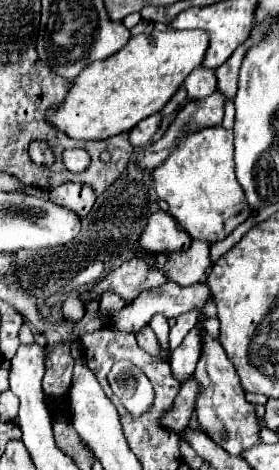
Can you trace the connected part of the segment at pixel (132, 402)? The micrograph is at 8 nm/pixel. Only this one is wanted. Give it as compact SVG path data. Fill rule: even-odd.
M115 362L115 368L111 368L111 372L107 374L107 380L111 384L113 394L131 414L139 416L147 410L147 406L151 406L151 382L143 374L143 370L139 370L131 362Z

